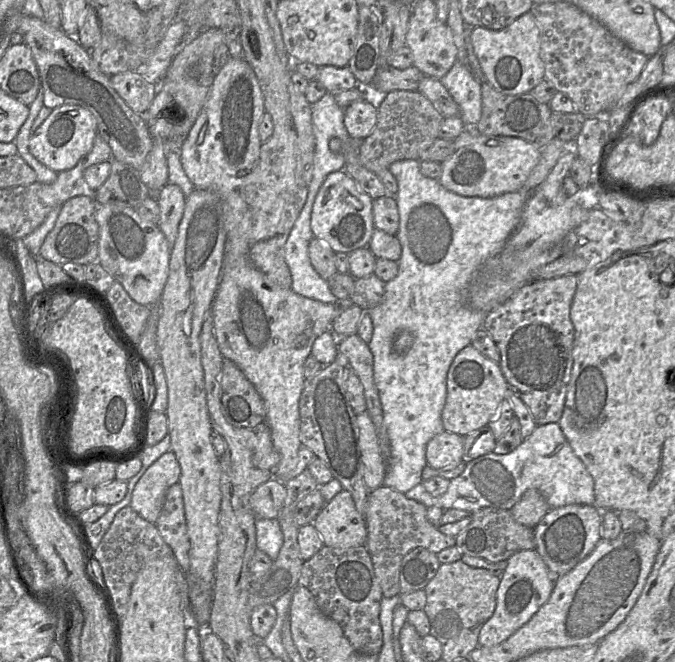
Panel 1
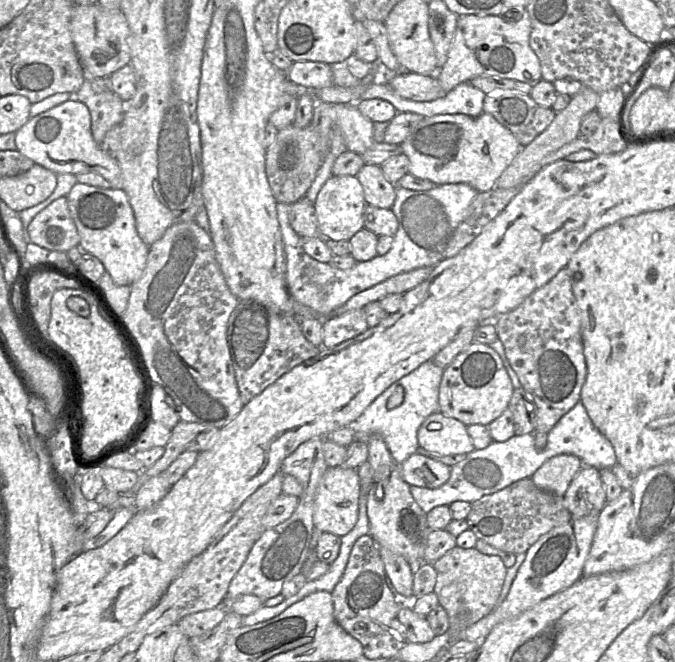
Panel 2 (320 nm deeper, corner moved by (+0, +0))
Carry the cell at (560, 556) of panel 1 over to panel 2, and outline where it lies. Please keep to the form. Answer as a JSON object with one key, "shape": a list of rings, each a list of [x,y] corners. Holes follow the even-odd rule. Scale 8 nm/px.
{"shape":[[[582,466],[571,481],[563,499],[572,516],[583,517],[600,513],[607,503],[600,470]]]}

